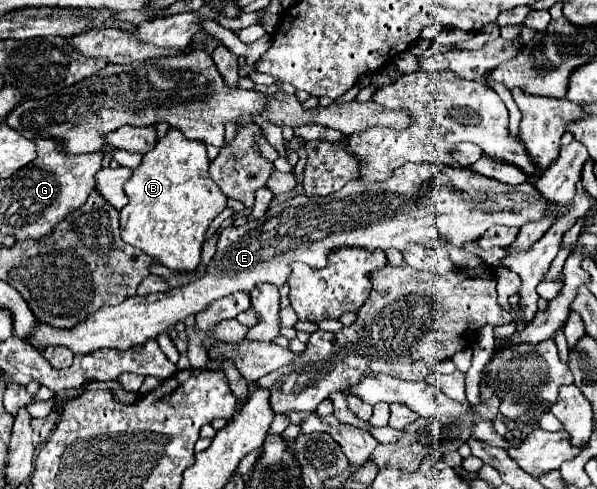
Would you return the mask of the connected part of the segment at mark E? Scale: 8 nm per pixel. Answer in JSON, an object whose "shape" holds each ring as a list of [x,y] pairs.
{"shape":[[[407,163],[395,169],[387,181],[369,183],[357,177],[341,191],[327,197],[297,195],[271,205],[257,221],[223,229],[217,241],[217,253],[201,279],[147,297],[127,297],[115,307],[101,307],[97,313],[89,315],[85,323],[73,329],[39,325],[29,341],[37,349],[65,345],[73,353],[93,353],[103,347],[131,349],[133,345],[155,339],[167,331],[169,325],[177,325],[205,311],[221,297],[229,297],[237,291],[251,293],[261,283],[283,287],[291,275],[293,261],[323,269],[329,261],[329,253],[341,247],[359,247],[365,251],[381,249],[385,253],[397,249],[403,253],[409,243],[417,243],[427,249],[447,249],[447,245],[461,249],[465,243],[481,239],[493,225],[523,227],[529,221],[539,221],[549,215],[557,221],[571,207],[573,203],[553,205],[531,181],[507,185],[469,169],[443,167],[437,163]]]}

